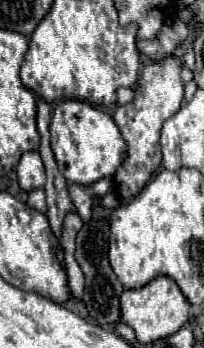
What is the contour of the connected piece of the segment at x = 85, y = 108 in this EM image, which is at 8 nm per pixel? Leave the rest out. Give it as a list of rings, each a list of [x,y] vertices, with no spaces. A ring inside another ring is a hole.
[[[62,100],[54,106],[50,120],[50,144],[66,182],[78,186],[90,186],[102,178],[112,178],[126,154],[126,142],[112,116],[80,100]]]

